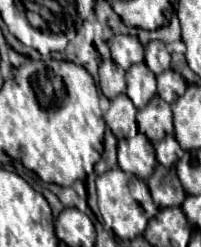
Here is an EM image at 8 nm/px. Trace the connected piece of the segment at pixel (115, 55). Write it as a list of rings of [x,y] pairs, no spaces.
[[[114,35],[108,45],[112,51],[112,59],[126,71],[136,63],[144,63],[144,47],[140,45],[140,41],[136,37]]]

